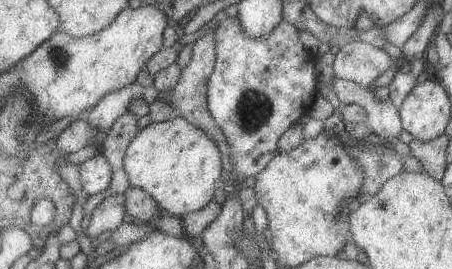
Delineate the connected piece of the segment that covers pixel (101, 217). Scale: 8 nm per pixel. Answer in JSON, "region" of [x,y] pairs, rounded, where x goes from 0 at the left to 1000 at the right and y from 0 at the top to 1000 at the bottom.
{"region":[[[277,717],[246,721],[228,736],[204,784],[199,833],[188,855],[190,874],[210,900],[215,877],[230,859],[252,862],[261,844],[268,844],[279,796],[277,751]]]}

